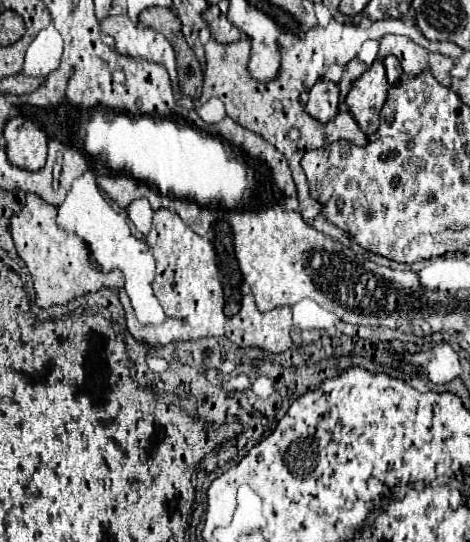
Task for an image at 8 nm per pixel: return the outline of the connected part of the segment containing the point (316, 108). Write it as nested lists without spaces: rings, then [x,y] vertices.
[[[319,79],[309,91],[309,101],[305,105],[305,111],[313,119],[327,123],[337,115],[337,107],[339,107],[339,85]]]

